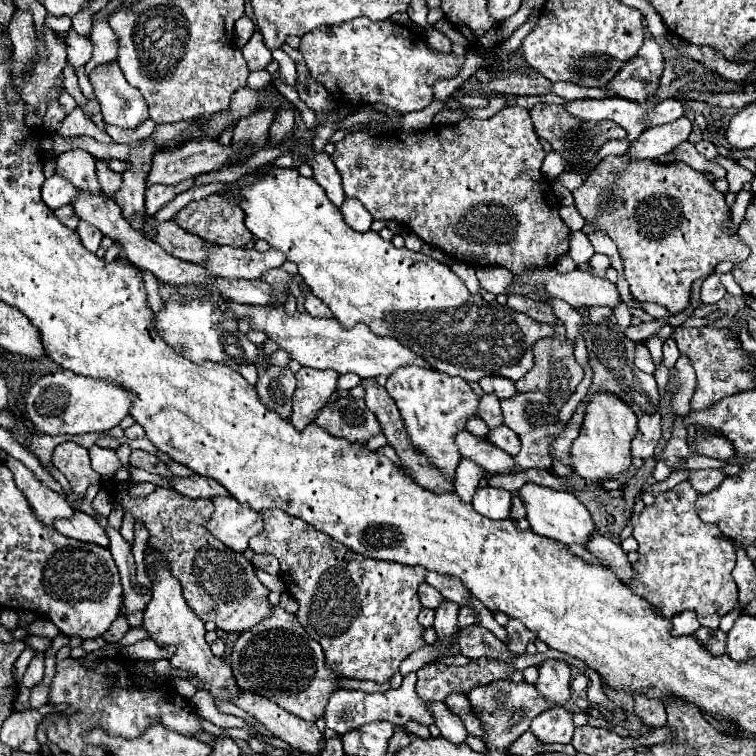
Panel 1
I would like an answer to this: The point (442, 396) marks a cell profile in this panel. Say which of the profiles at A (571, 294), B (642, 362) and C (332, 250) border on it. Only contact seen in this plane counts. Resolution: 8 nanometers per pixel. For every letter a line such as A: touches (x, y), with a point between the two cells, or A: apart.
A: apart
B: apart
C: touches (448, 374)

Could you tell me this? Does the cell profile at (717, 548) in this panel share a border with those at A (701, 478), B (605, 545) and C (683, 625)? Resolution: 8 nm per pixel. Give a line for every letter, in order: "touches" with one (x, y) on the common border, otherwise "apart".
A: touches (694, 488)
B: touches (632, 573)
C: touches (688, 609)

